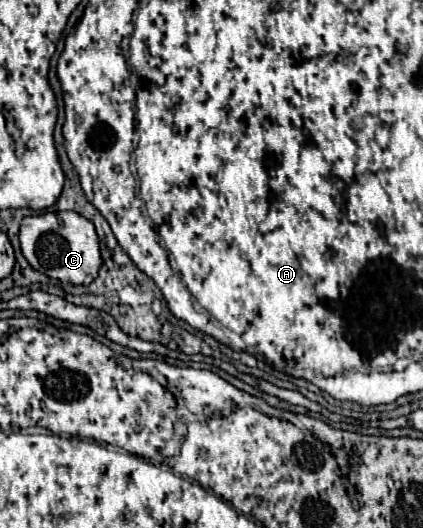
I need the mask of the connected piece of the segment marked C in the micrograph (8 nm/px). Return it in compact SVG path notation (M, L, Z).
M58 210L24 218L20 224L20 246L22 254L34 270L70 284L90 284L96 280L102 266L100 240L96 236L94 224L72 210Z

